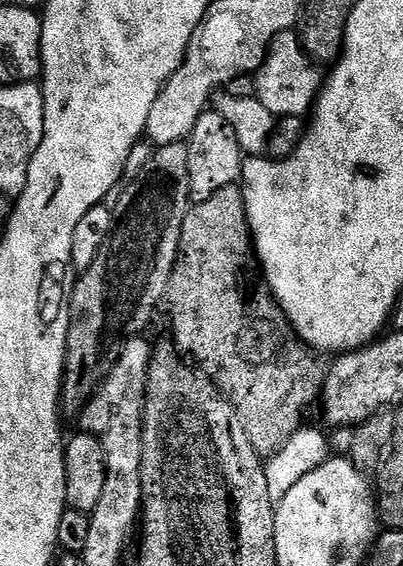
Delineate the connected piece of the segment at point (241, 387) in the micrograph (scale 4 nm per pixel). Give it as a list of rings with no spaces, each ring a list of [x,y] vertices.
[[[230,185],[219,189],[207,201],[194,203],[190,206],[187,217],[183,221],[183,229],[179,237],[179,253],[173,266],[173,272],[169,278],[169,289],[167,292],[167,307],[169,303],[169,327],[173,330],[171,336],[178,352],[182,356],[188,357],[200,370],[204,371],[214,385],[221,391],[222,395],[229,400],[229,403],[237,410],[237,415],[243,421],[247,437],[251,445],[257,450],[257,454],[262,457],[274,455],[275,452],[296,432],[300,431],[306,422],[305,410],[309,406],[316,404],[321,397],[321,390],[325,384],[327,374],[326,364],[321,364],[316,354],[308,347],[305,342],[295,333],[295,329],[289,323],[288,317],[281,312],[281,306],[278,305],[269,290],[262,272],[259,270],[259,260],[255,254],[253,246],[253,234],[249,231],[249,218],[245,212],[245,192],[240,186]]]

